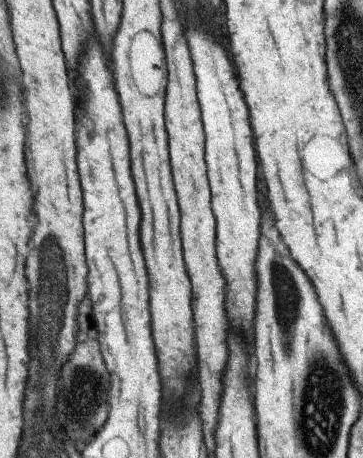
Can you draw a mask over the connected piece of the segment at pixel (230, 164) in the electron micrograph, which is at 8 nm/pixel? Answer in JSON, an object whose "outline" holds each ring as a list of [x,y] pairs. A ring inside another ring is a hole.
{"outline":[[[187,29],[187,45],[193,61],[195,91],[198,101],[204,133],[204,161],[209,191],[211,193],[211,211],[215,219],[215,253],[219,267],[223,271],[223,279],[227,283],[225,295],[225,311],[227,319],[235,329],[245,331],[249,337],[249,327],[253,325],[255,313],[255,275],[253,275],[253,257],[257,251],[257,227],[259,227],[259,209],[257,209],[257,193],[255,193],[255,153],[251,145],[251,127],[243,97],[239,93],[235,75],[227,61],[227,55],[219,41],[212,34],[199,29]]]}

